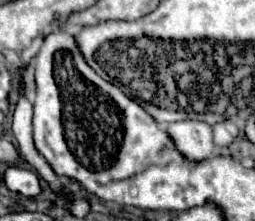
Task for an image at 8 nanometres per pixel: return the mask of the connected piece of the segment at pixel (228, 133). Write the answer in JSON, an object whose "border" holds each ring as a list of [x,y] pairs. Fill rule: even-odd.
{"border":[[[222,121],[214,125],[214,143],[218,147],[230,145],[238,137],[238,127],[232,121]]]}

